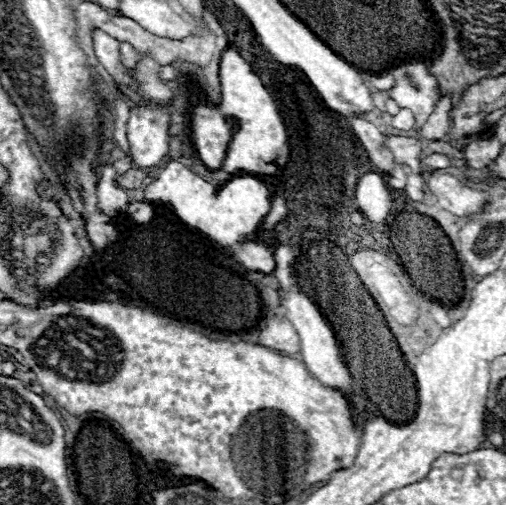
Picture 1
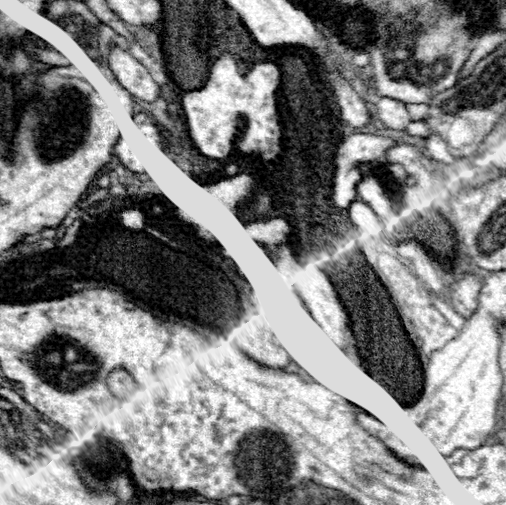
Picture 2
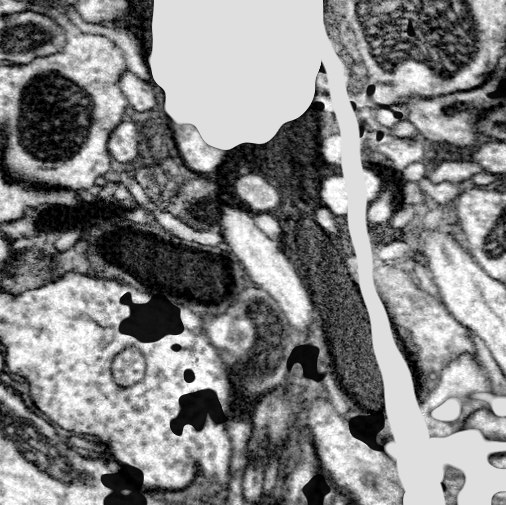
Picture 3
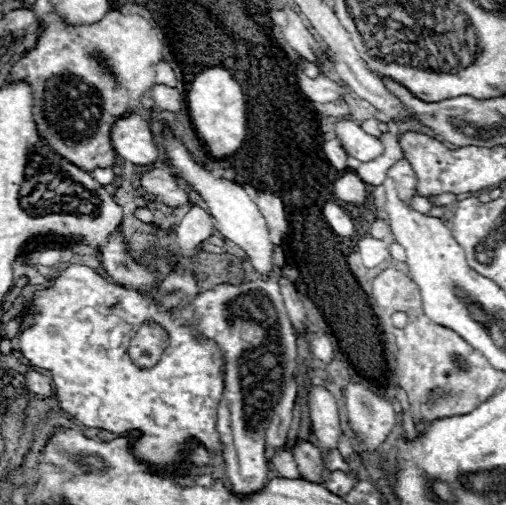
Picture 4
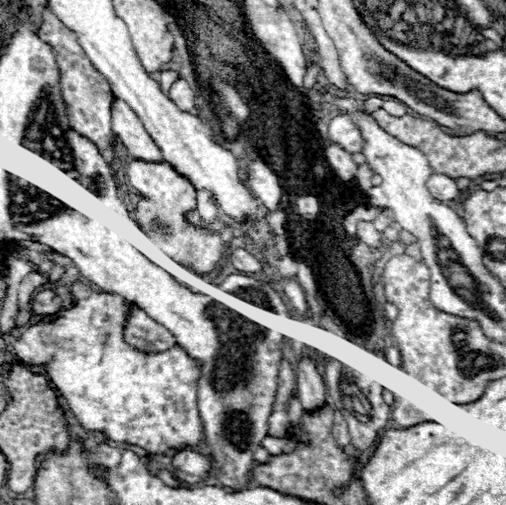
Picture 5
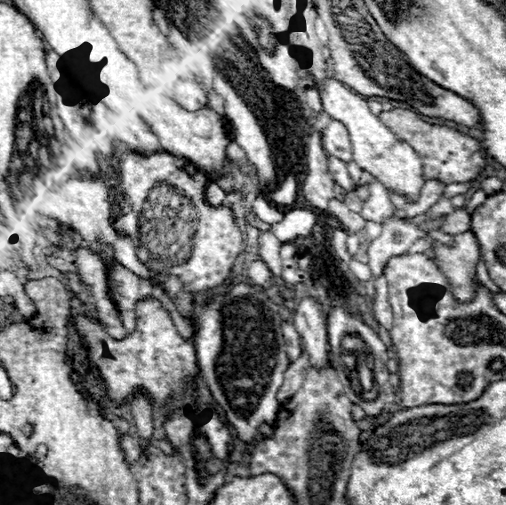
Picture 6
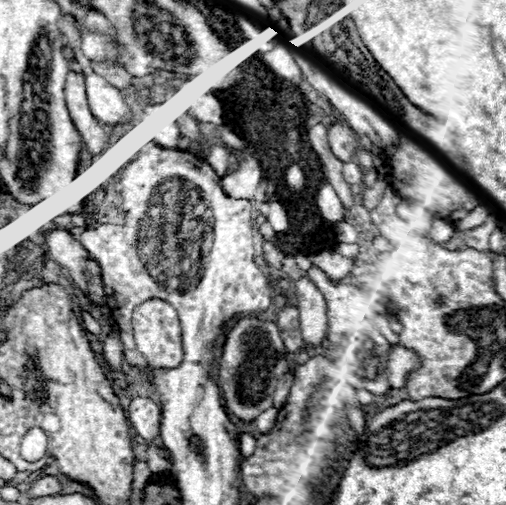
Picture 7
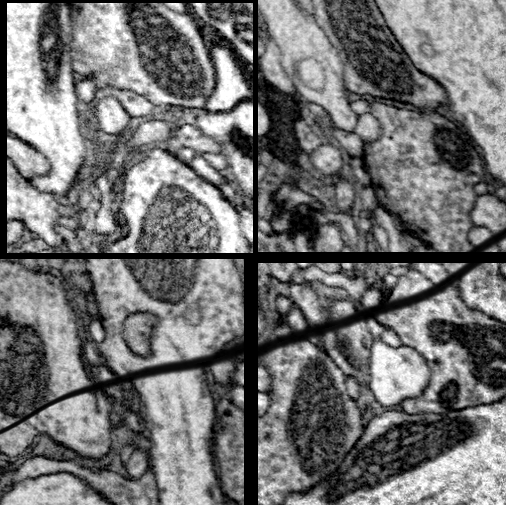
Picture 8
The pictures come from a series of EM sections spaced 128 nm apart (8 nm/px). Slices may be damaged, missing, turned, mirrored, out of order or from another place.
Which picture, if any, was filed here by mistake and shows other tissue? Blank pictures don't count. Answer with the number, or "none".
none

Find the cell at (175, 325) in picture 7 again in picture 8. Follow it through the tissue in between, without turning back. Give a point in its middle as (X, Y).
(138, 327)

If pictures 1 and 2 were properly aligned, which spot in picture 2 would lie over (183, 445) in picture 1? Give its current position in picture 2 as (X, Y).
(176, 455)

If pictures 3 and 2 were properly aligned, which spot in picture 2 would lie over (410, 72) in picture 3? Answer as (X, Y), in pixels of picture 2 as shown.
(409, 66)

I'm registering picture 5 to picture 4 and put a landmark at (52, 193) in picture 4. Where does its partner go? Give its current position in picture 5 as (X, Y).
(47, 202)

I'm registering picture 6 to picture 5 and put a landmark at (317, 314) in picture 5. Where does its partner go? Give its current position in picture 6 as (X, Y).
(317, 317)

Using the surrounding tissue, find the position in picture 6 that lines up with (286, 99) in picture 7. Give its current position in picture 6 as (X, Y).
(277, 105)

